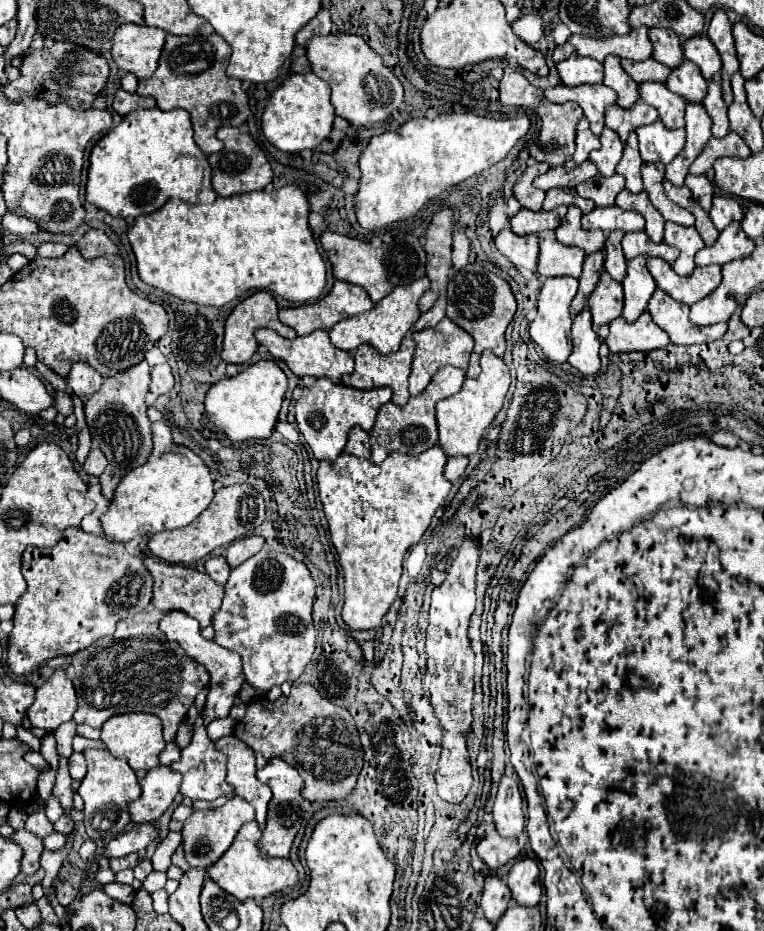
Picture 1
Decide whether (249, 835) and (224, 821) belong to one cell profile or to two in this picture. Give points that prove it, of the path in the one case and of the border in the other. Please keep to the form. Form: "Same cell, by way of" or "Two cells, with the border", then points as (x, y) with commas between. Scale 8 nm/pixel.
Two cells, with the border (216, 862), (219, 862), (220, 858), (226, 853), (226, 850), (230, 848), (240, 828), (248, 822), (253, 822), (255, 819)

